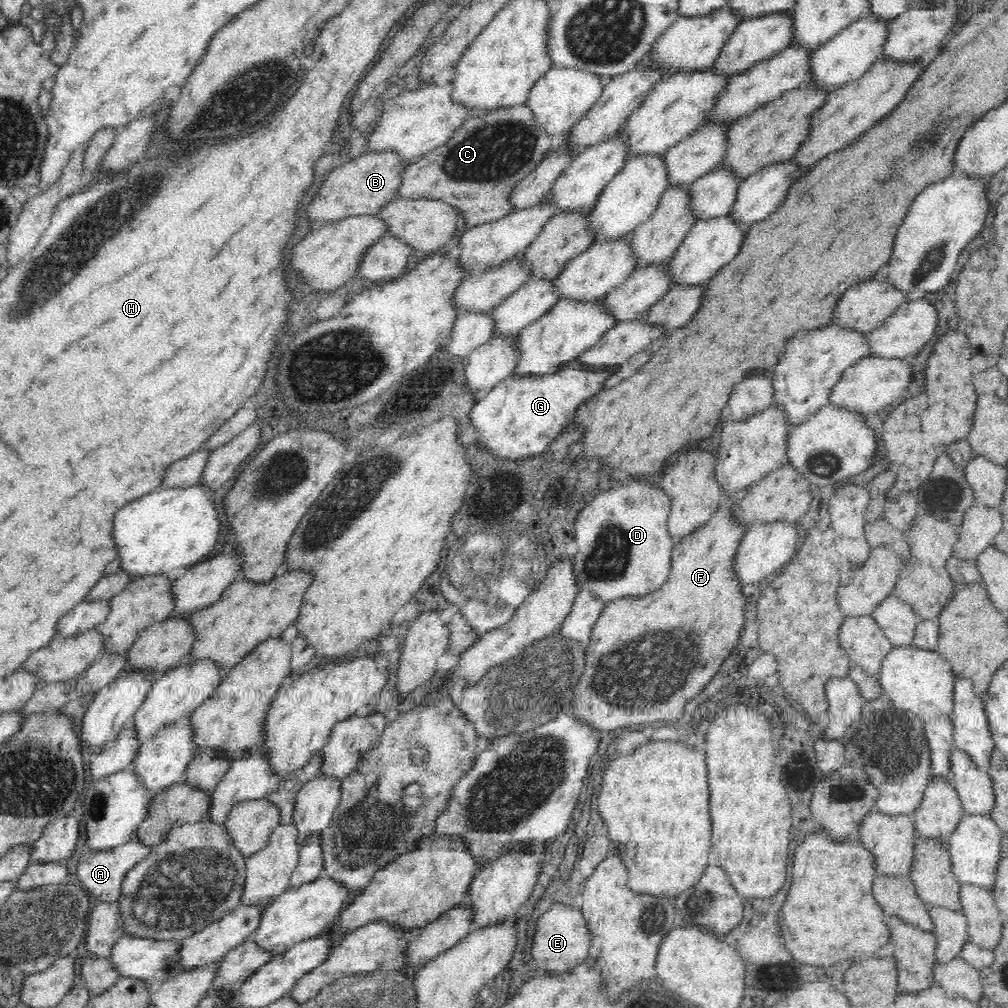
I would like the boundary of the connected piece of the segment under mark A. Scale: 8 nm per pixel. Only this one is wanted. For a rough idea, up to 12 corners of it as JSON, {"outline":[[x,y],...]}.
{"outline":[[136,840],[85,851],[76,880],[95,903],[117,902],[121,880],[152,846]]}

